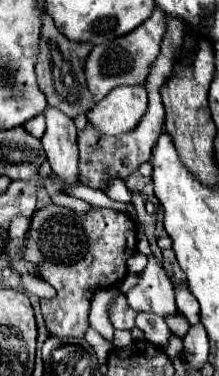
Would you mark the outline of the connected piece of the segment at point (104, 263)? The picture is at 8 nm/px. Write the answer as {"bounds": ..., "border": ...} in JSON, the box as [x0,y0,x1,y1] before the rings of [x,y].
{"bounds":[24,203,136,337],"border":[[[50,203],[34,213],[30,221],[30,243],[24,259],[40,265],[40,277],[58,291],[54,299],[40,301],[50,335],[84,337],[90,313],[88,291],[96,287],[118,287],[126,277],[126,259],[134,253],[136,243],[134,223],[120,211],[92,209],[88,213],[74,213]]]}

